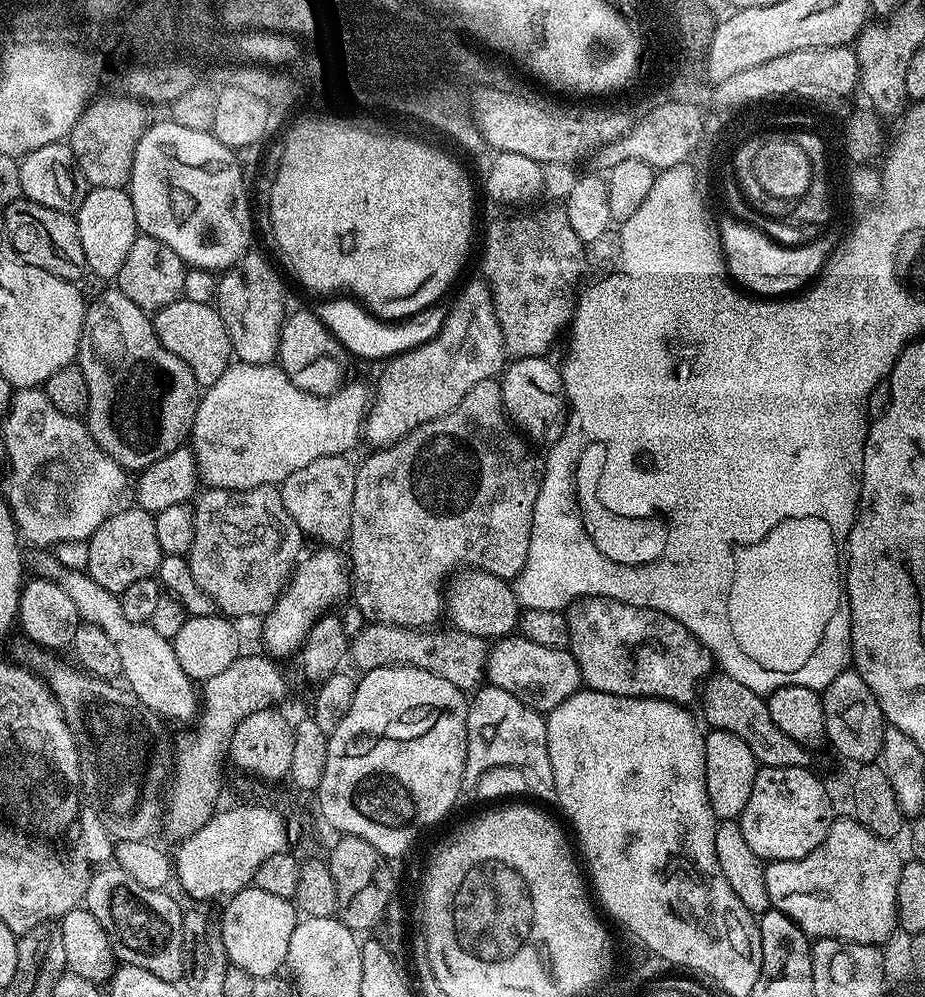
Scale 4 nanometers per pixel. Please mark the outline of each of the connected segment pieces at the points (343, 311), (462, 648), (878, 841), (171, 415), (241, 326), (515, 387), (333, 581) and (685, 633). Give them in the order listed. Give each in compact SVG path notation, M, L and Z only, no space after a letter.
M328 298L318 315L337 342L340 343L353 357L365 356L368 360L380 360L401 356L404 352L411 352L413 348L430 342L442 330L444 319L448 316L448 308L437 302L429 308L422 309L415 316L409 316L403 322L385 322L379 316L372 315L363 304L352 298Z
M371 622L363 626L365 628L357 636L355 633L350 640L350 660L360 670L407 664L409 668L430 670L430 674L438 674L438 678L446 678L446 682L454 682L454 686L465 690L475 690L485 683L490 653L490 644L485 637L459 630L440 633L432 632L436 630L399 628Z
M855 818L848 820L833 819L830 830L826 834L826 838L822 838L822 842L814 850L810 850L810 854L806 854L806 858L798 858L797 860L774 860L764 865L764 873L766 874L766 894L770 894L770 905L777 908L782 914L786 914L795 922L799 928L810 938L819 938L822 940L843 940L845 944L875 944L883 945L883 940L893 931L897 931L896 922L896 899L898 898L898 878L902 867L902 859L891 848L892 844L887 839L875 836L870 833L866 826L862 825Z
M105 287L98 298L87 301L78 363L82 374L86 374L86 386L90 386L87 426L104 452L125 470L146 469L158 462L158 458L166 458L166 454L189 439L202 389L194 374L190 374L190 366L186 366L178 354L170 354L170 350L158 342L152 316L134 306L134 302L130 302L130 298L126 298L119 288Z
M249 254L233 264L218 279L216 302L214 305L220 313L222 322L230 334L230 342L235 359L241 364L270 364L277 359L280 351L280 331L284 325L286 307L284 308L284 284L272 264L264 256Z
M534 358L513 359L499 377L504 411L511 423L533 445L551 446L564 436L568 421L568 395L564 392L564 377L561 369L551 364L551 359Z
M320 546L315 549L313 556L305 555L295 565L286 587L276 600L276 606L263 617L264 644L267 655L273 658L299 653L300 645L304 643L310 626L330 604L347 597L350 592L350 572L346 567L346 560L340 556L335 547Z
M585 596L584 599L578 600L575 604L571 605L567 609L566 615L568 625L570 626L570 642L568 643L568 648L580 667L581 681L587 687L594 690L605 692L606 694L618 694L619 696L645 696L646 698L654 698L655 700L669 700L672 704L688 706L688 703L695 696L697 699L701 695L702 685L713 675L714 661L707 646L698 638L694 638L694 634L690 634L690 630L686 630L686 626L682 626L682 622L670 618L670 614L662 614L658 610L650 610L642 606L630 606L626 602L618 602L605 596Z

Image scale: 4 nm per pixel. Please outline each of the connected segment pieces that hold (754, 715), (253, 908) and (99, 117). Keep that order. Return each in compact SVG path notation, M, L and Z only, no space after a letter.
M723 674L715 675L705 685L702 701L704 700L703 723L709 729L721 728L730 734L738 734L746 746L750 746L750 754L754 754L757 765L765 768L808 768L809 749L805 745L794 742L790 734L782 734L778 726L774 726L774 718L770 718L768 701L754 690L742 686L742 682L734 682L734 678Z
M249 886L227 897L225 904L228 905L218 920L218 927L229 965L257 978L277 975L288 963L290 934L294 934L298 923L295 903Z
M118 97L118 100L100 100L89 103L78 122L72 127L72 153L92 188L129 187L134 166L134 154L142 134L148 129L150 117L143 103L137 99Z

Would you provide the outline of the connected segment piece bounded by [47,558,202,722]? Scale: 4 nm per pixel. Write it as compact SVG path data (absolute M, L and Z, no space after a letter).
M52 558L49 559L47 575L60 584L70 598L74 598L74 606L78 606L83 623L99 625L113 639L122 661L123 683L127 691L133 692L138 702L142 702L142 706L149 708L152 715L159 716L165 722L197 719L202 708L202 696L197 685L178 663L178 654L174 654L172 641L162 638L162 634L158 634L151 623L130 622L130 618L122 614L119 595L102 590L102 586L98 586L98 582L94 582L87 571L70 571Z

